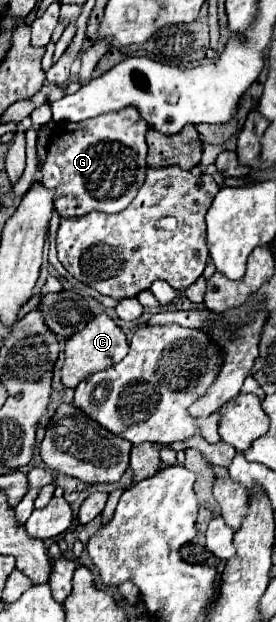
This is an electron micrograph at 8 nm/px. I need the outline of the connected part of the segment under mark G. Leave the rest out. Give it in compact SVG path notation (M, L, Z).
M135 108L109 112L81 124L65 122L55 126L47 160L41 166L41 182L55 190L53 204L61 218L81 218L93 210L121 212L137 196L147 172L147 134L149 126Z

